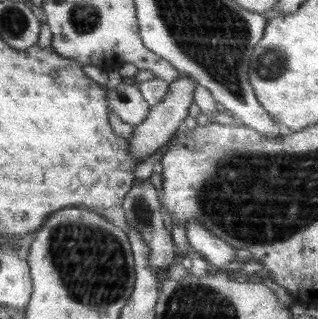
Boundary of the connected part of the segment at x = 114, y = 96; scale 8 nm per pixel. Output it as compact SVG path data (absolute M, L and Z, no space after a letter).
M120 83L115 90L108 90L108 107L121 121L136 126L144 123L149 105L136 84Z

